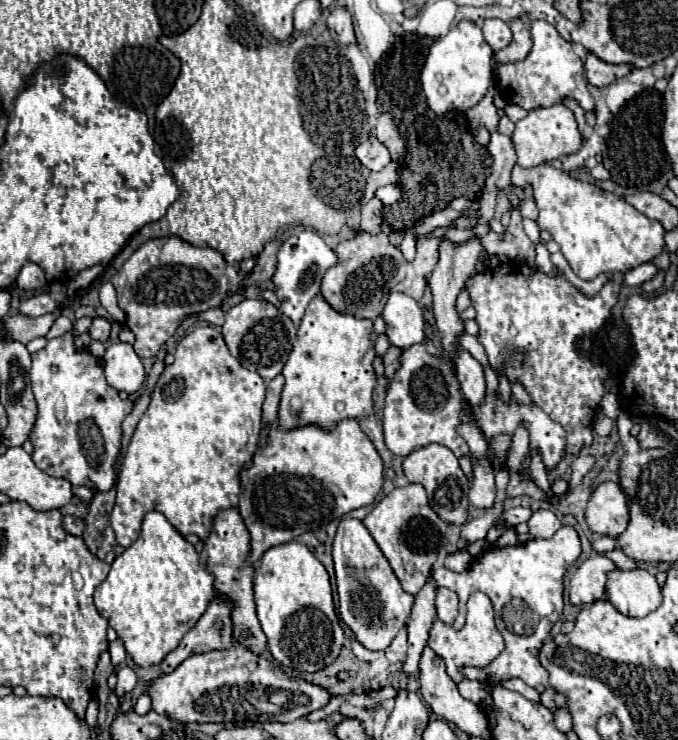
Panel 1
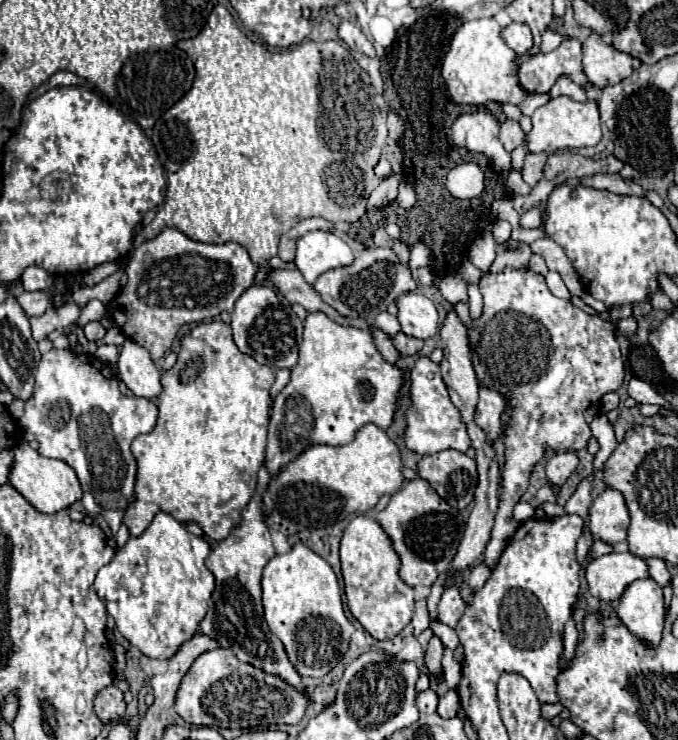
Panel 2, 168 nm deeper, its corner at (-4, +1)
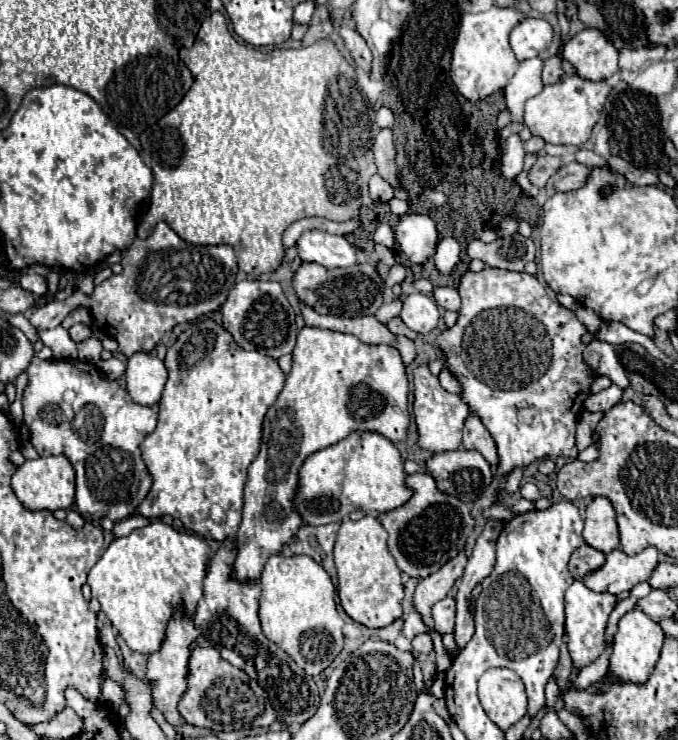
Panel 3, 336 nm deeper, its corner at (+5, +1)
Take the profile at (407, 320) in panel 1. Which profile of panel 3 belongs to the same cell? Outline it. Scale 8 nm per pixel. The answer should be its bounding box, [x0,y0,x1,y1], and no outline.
[400,293,440,335]

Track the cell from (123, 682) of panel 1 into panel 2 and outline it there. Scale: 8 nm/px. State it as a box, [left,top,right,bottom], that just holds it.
[95,685,125,723]

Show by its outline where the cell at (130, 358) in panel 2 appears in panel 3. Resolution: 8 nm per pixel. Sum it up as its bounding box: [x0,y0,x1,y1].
[126,353,168,407]

